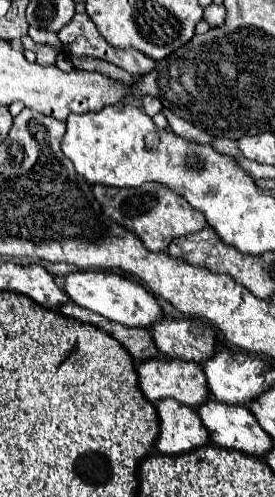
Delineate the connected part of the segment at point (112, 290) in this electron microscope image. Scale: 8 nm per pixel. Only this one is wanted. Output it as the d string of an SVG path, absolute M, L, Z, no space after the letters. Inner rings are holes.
M77 272L67 274L63 280L63 290L67 296L87 310L93 310L95 314L101 314L113 322L119 322L123 326L137 326L137 328L151 328L157 322L165 320L165 312L161 304L157 302L155 294L145 290L139 282L133 282L129 278L123 278L119 274L111 272Z

